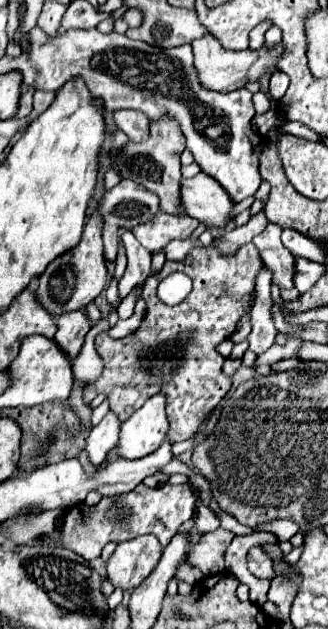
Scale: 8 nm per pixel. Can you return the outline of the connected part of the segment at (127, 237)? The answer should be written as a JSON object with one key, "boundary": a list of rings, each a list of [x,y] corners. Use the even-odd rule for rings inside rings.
{"boundary":[[[126,231],[122,235],[122,243],[126,247],[128,267],[122,281],[118,283],[118,289],[120,289],[120,297],[126,297],[134,289],[134,285],[144,283],[144,279],[150,275],[150,253],[134,239],[132,231]]]}

